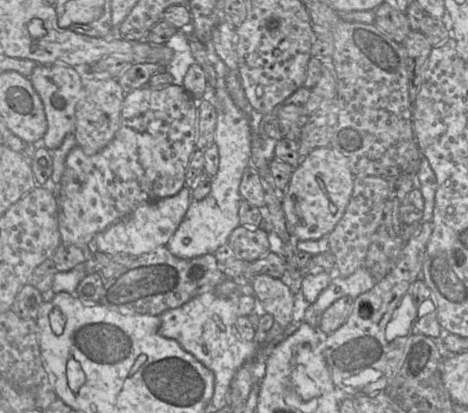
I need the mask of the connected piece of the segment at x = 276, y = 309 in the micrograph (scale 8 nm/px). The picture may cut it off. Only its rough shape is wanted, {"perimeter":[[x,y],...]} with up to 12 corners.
{"perimeter":[[257,275],[254,298],[272,315],[264,343],[291,322],[293,295],[280,279]]}

